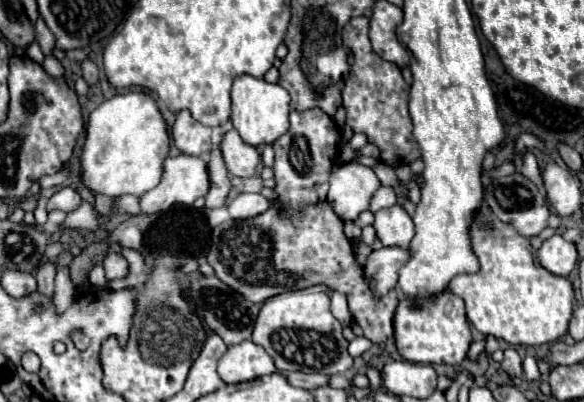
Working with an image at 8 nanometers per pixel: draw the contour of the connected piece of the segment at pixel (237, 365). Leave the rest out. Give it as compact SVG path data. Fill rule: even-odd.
M245 340L241 344L229 346L217 364L217 372L225 384L241 384L265 374L273 374L277 368L265 348L253 344L251 340Z

